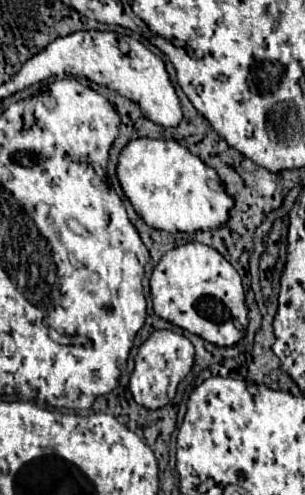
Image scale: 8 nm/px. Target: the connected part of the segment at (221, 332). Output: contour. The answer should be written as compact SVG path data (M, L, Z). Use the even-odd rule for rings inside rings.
M186 243L168 251L150 277L154 311L212 345L238 345L248 329L248 307L238 271L212 247L204 243Z

